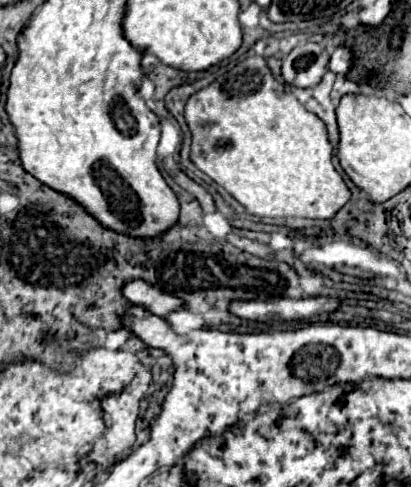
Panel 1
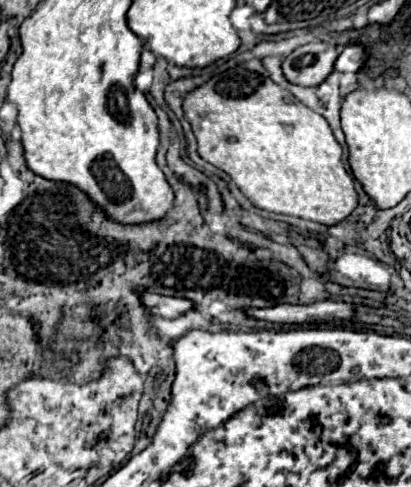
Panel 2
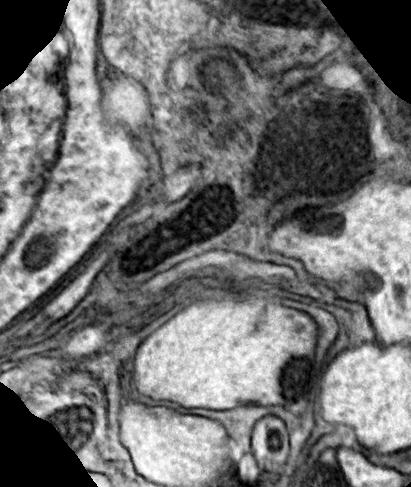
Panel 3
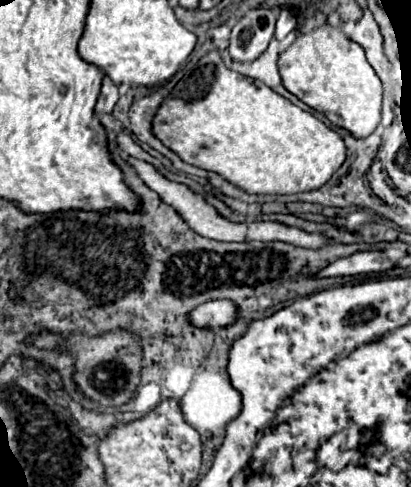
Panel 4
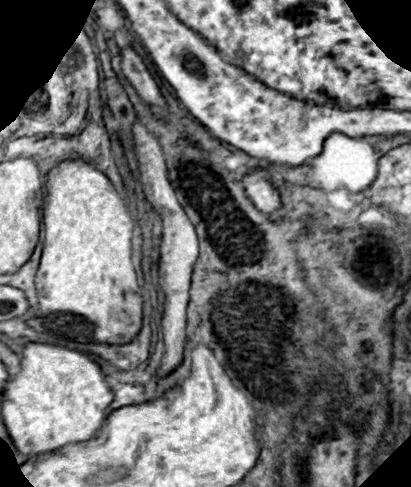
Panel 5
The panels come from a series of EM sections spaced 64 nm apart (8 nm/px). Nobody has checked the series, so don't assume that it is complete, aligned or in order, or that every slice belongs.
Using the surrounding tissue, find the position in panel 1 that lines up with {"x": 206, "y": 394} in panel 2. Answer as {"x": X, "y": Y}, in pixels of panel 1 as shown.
{"x": 210, "y": 397}

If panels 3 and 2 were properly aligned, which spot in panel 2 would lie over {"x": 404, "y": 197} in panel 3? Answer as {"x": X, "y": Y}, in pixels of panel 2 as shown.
{"x": 36, "y": 136}

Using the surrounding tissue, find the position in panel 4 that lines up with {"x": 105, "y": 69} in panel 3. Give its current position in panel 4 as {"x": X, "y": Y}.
{"x": 208, "y": 442}

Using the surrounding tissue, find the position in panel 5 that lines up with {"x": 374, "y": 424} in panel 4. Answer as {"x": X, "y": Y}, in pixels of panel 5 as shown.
{"x": 288, "y": 17}

